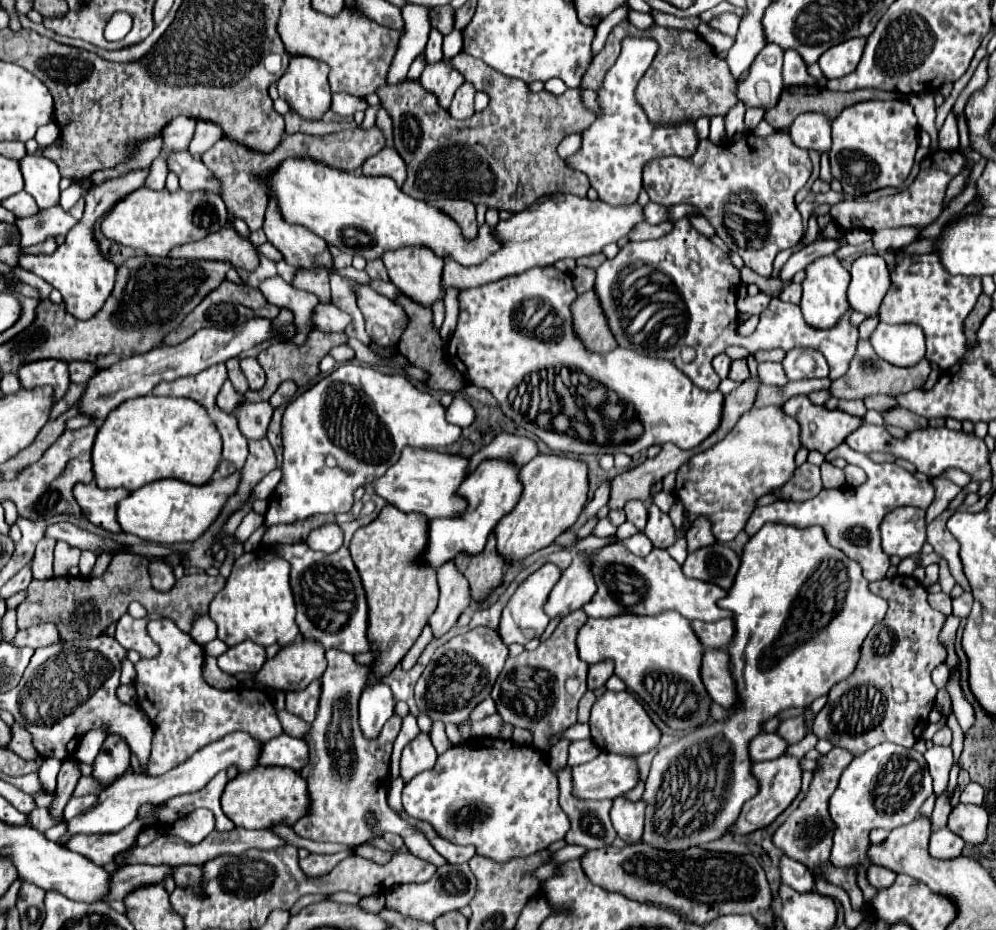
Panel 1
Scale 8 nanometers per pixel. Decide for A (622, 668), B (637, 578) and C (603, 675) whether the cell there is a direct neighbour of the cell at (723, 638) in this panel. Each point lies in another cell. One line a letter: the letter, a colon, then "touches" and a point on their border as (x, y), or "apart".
A: touches (697, 635)
B: touches (713, 621)
C: apart

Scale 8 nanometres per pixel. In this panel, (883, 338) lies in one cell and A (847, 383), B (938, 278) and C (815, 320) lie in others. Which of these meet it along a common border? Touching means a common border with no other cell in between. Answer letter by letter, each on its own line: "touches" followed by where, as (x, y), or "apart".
A: touches (889, 362)
B: touches (913, 324)
C: apart

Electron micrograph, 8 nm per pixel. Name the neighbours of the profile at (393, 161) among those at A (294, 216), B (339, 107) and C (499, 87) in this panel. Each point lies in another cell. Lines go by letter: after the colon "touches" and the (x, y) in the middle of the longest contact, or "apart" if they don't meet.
A: touches (384, 175)
B: apart
C: touches (400, 156)

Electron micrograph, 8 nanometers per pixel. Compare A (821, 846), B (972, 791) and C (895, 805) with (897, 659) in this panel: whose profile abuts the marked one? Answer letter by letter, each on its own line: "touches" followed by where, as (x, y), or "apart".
A: touches (845, 750)
B: apart
C: touches (882, 742)

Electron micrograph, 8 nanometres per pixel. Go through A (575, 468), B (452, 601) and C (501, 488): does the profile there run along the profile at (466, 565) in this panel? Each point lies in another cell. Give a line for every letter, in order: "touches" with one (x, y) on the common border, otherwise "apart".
A: touches (497, 547)
B: touches (463, 576)
C: touches (476, 552)

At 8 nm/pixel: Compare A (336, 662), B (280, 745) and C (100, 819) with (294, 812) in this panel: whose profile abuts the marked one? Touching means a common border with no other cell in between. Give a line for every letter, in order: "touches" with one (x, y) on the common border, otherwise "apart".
A: touches (309, 796)
B: touches (280, 765)
C: touches (248, 770)

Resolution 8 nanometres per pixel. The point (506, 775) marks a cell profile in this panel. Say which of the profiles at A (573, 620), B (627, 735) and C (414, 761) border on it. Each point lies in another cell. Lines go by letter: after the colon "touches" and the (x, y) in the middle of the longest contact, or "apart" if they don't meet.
A: touches (538, 748)
B: apart
C: touches (423, 770)

